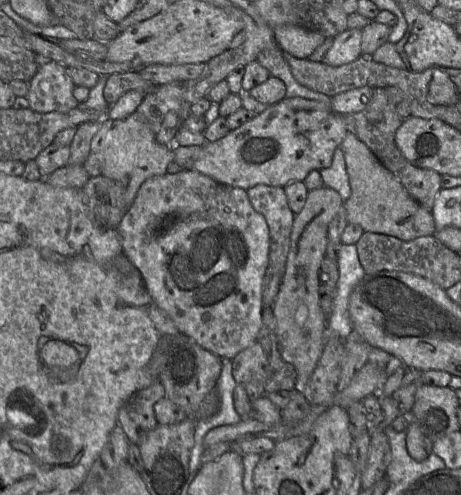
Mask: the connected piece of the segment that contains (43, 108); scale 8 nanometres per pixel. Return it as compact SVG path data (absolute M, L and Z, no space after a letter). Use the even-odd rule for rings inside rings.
M42 60L28 82L29 108L39 113L67 113L79 106L73 95L76 87L67 69L54 60Z

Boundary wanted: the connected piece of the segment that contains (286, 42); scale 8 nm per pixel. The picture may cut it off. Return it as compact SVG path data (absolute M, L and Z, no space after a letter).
M295 25L276 27L272 31L283 53L298 59L307 59L326 41L322 34Z

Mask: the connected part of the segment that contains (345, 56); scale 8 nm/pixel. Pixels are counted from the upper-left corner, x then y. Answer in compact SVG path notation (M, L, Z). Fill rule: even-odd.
M346 29L332 38L332 45L322 62L330 66L351 63L362 55L362 32L360 29Z

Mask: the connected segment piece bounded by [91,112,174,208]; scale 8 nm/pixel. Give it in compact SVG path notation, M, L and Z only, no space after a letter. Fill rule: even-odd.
M137 112L122 120L104 117L99 122L99 130L92 139L91 152L102 164L102 175L124 186L128 208L141 185L149 178L165 175L168 165L174 161L172 146L158 143L154 133Z

